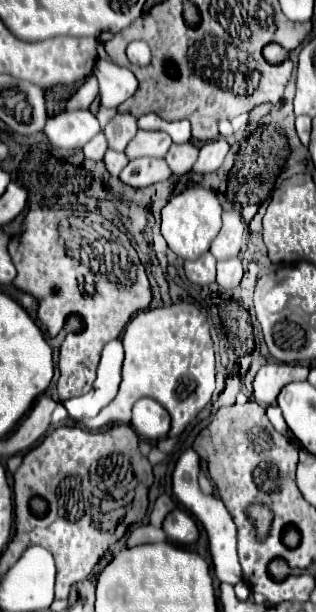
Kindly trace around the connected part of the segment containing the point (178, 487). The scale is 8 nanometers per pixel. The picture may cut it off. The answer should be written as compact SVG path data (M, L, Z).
M188 448L186 452L180 454L172 474L172 490L174 490L174 498L178 502L182 502L182 506L192 512L202 526L208 532L208 542L210 542L210 554L212 554L212 564L214 564L214 574L220 582L228 582L228 584L238 584L242 582L242 568L236 556L236 524L230 516L230 512L226 510L224 502L218 496L208 496L202 494L198 484L198 476L200 472L200 456Z

